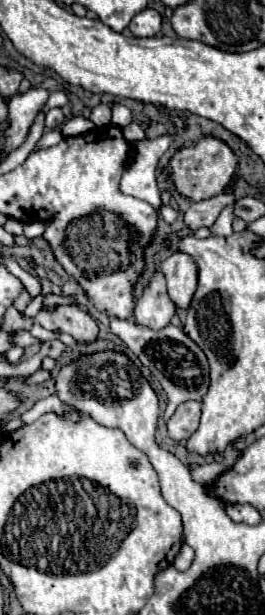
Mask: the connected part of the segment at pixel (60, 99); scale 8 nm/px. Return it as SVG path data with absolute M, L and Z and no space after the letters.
M53 91L53 93L51 93L51 97L47 99L47 103L45 103L43 111L51 109L51 107L63 107L67 101L69 101L69 97L67 97L67 93L65 93L65 91Z

